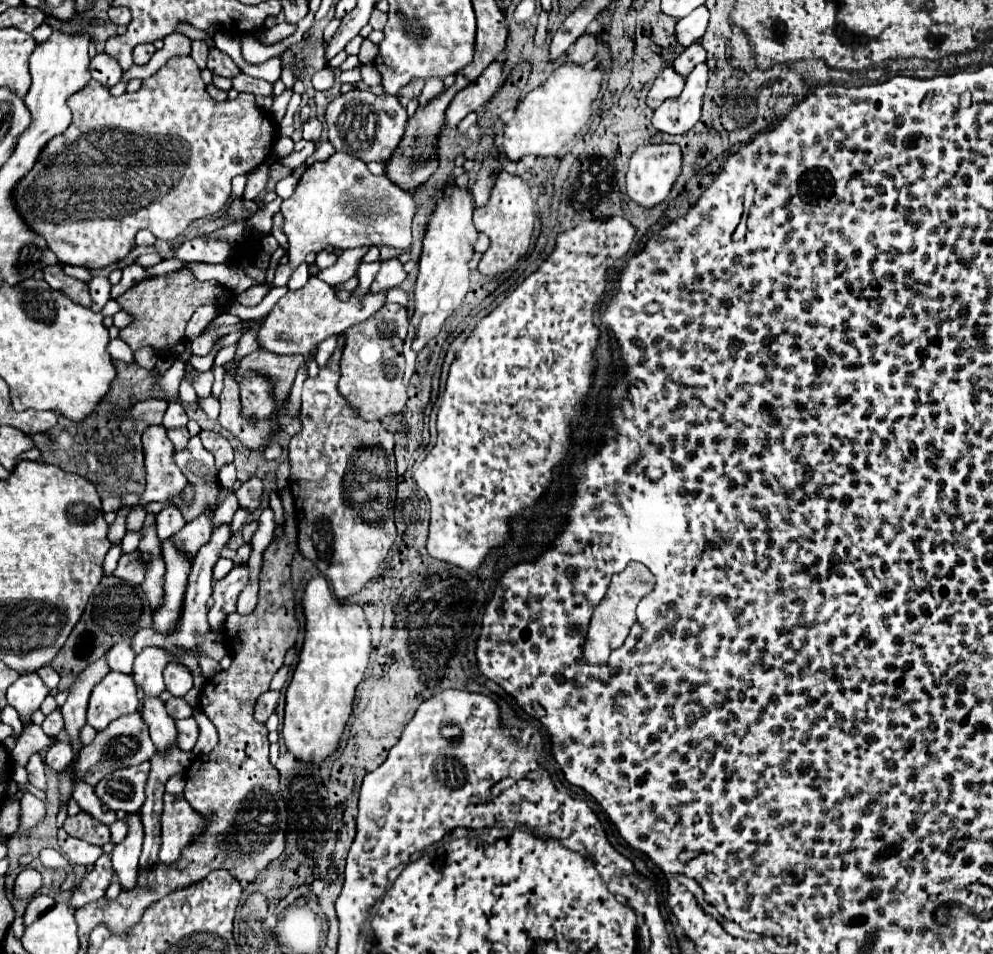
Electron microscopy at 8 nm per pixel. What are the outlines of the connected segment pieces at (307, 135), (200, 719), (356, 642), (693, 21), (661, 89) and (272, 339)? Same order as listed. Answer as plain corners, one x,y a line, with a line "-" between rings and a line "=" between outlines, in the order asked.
309,119
302,128
302,137
316,143
320,139
322,130
323,126
317,119
=
195,707
195,719
199,723
199,741
193,747
193,753
195,755
207,755
217,747
219,735
217,735
217,729
213,727
213,723
207,719
205,713
201,713
199,707
=
315,577
307,583
303,595
303,611
305,611
305,641
299,653
299,663
295,667
293,679
285,693
285,719
283,719
283,739
287,751
301,761
321,763
327,759
341,741
343,729
353,713
353,699
357,685
361,683
365,669
369,665
371,641
369,641
369,625
365,621
365,613
357,603
341,603
331,595
329,583
325,577
=
705,5
697,7
697,11
689,13
685,19
677,21
677,41
683,47
689,47
693,41
699,41
709,23
709,9
=
673,67
663,69
663,73
657,77
655,85
651,87
649,95
647,95
647,103
649,107
657,109
659,103
663,103
669,97
677,97
685,87
685,77
679,75
=
309,277
305,287
297,291
289,291
285,297
279,299
279,303
273,307
263,327
259,329
257,343
261,349
277,353
277,355
293,355
293,353
307,355
309,349
317,347
323,339
331,335
339,335
347,331
349,327
365,321
383,303
385,303
385,291
377,295
367,293
365,297
351,297
349,301
343,303
335,297
335,291
331,285
327,285
319,277

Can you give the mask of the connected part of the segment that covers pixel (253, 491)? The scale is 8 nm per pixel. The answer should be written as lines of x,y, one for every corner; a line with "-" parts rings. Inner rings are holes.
257,475
249,477
237,491
235,491
239,505
247,507
249,511
255,511
261,505
261,495
263,495
263,483

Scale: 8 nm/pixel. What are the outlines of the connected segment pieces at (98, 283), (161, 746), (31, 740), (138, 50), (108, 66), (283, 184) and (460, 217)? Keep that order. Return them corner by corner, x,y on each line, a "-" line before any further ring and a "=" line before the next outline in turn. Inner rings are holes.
93,277
89,281
89,293
91,293
91,309
101,311
103,305
109,301
109,291
111,291
111,281
107,277
=
143,699
143,719
149,727
151,739
159,753
167,753
171,745
177,745
177,729
175,721
167,715
163,699
=
29,725
27,729
23,729
23,733
21,733
21,737
19,737
17,745
15,745
15,749
11,751
13,765
25,767
27,761
29,761
29,757
31,757
33,753
37,753
39,749
45,749
45,747
49,747
49,745
51,745
51,741
49,741
49,737
43,733
41,725
=
137,45
137,47
133,49
133,61
135,61
137,65
143,65
143,63
147,63
147,61
151,59
153,53
155,53
155,47
153,47
153,45
=
97,53
91,63
89,63
89,71
91,71
91,77
95,81
99,81
103,87
111,89
113,85
117,85
123,77
123,71
121,67
117,65
117,61
105,53
=
289,175
289,177
285,177
285,179
281,179
279,183
277,183
277,195
281,197
281,199
287,199
293,191
295,191
295,185
297,185
297,179
293,177
293,175
=
455,187
449,201
441,201
437,211
429,217
427,233
423,237
423,251
419,259
419,275
415,281
415,311
411,325
417,329
411,349
421,351
443,327
445,319
457,309
469,291
469,261
473,257
473,245
477,241
477,229
473,225
473,201
471,195

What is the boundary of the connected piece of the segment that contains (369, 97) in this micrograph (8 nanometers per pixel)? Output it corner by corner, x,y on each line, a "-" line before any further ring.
351,91
335,97
327,105
325,121
327,121
327,135
331,145
335,145
335,151
353,153
363,163
369,161
387,163
403,139
407,127
407,111
405,107
399,105
395,95
373,95
371,91

